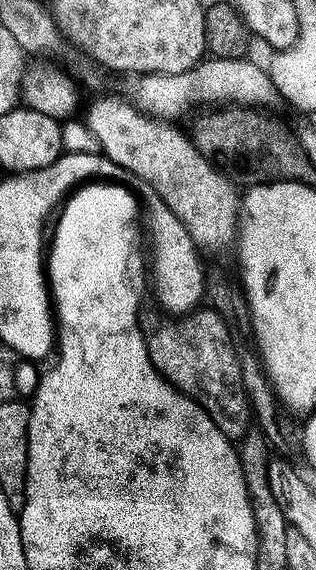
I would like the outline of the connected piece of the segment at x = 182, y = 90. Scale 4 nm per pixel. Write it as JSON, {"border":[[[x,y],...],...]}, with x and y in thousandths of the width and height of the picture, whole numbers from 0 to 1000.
{"border":[[[649,100],[633,111],[589,128],[547,132],[449,132],[427,140],[418,153],[415,179],[427,181],[459,202],[484,204],[522,212],[557,212],[566,202],[582,202],[617,181],[671,181],[658,184],[756,184],[763,188],[810,188],[848,181],[867,168],[867,140],[845,123],[835,125],[810,111],[794,111],[794,102],[766,104],[687,104]]]}

